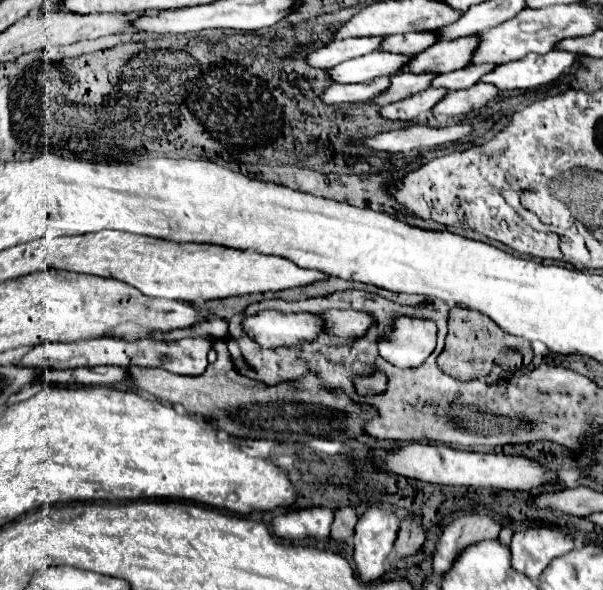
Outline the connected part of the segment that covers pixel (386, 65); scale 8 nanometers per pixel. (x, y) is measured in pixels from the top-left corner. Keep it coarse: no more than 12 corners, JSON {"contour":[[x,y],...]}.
{"contour":[[369,52],[327,70],[335,84],[389,76],[409,58]]}

